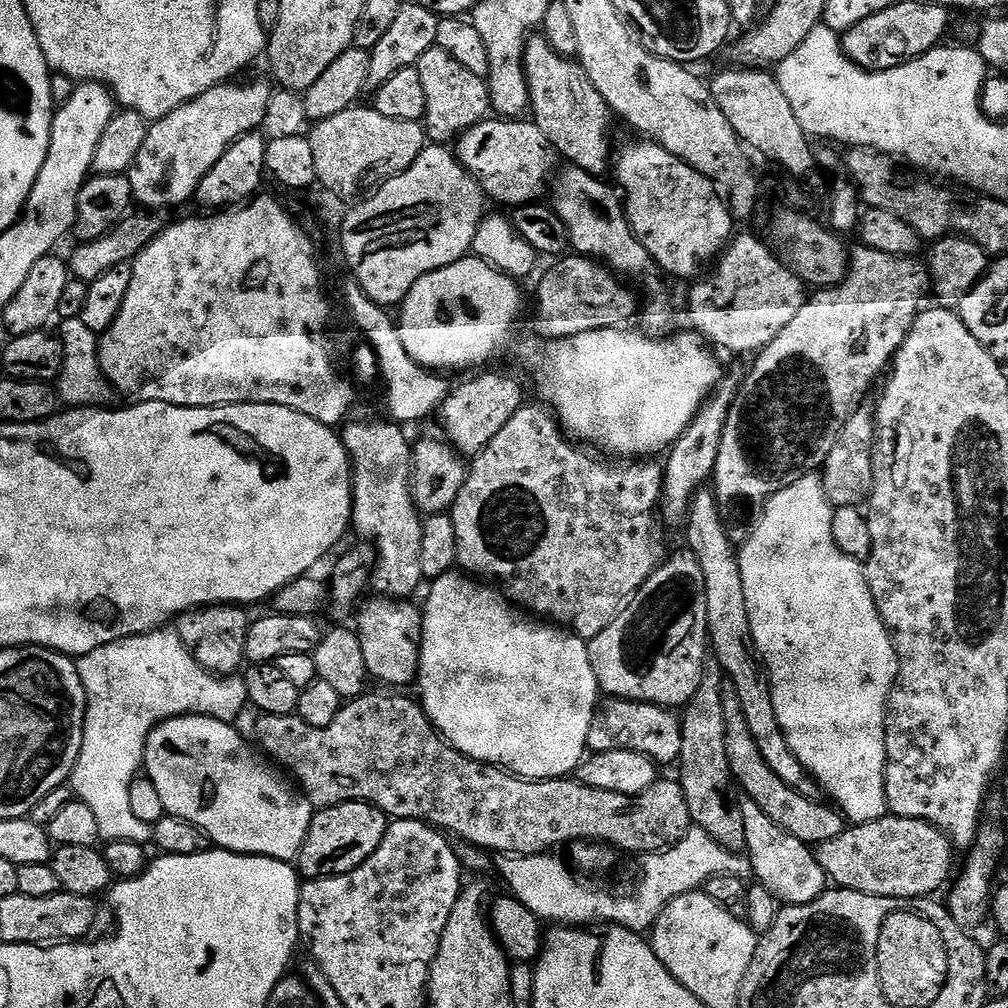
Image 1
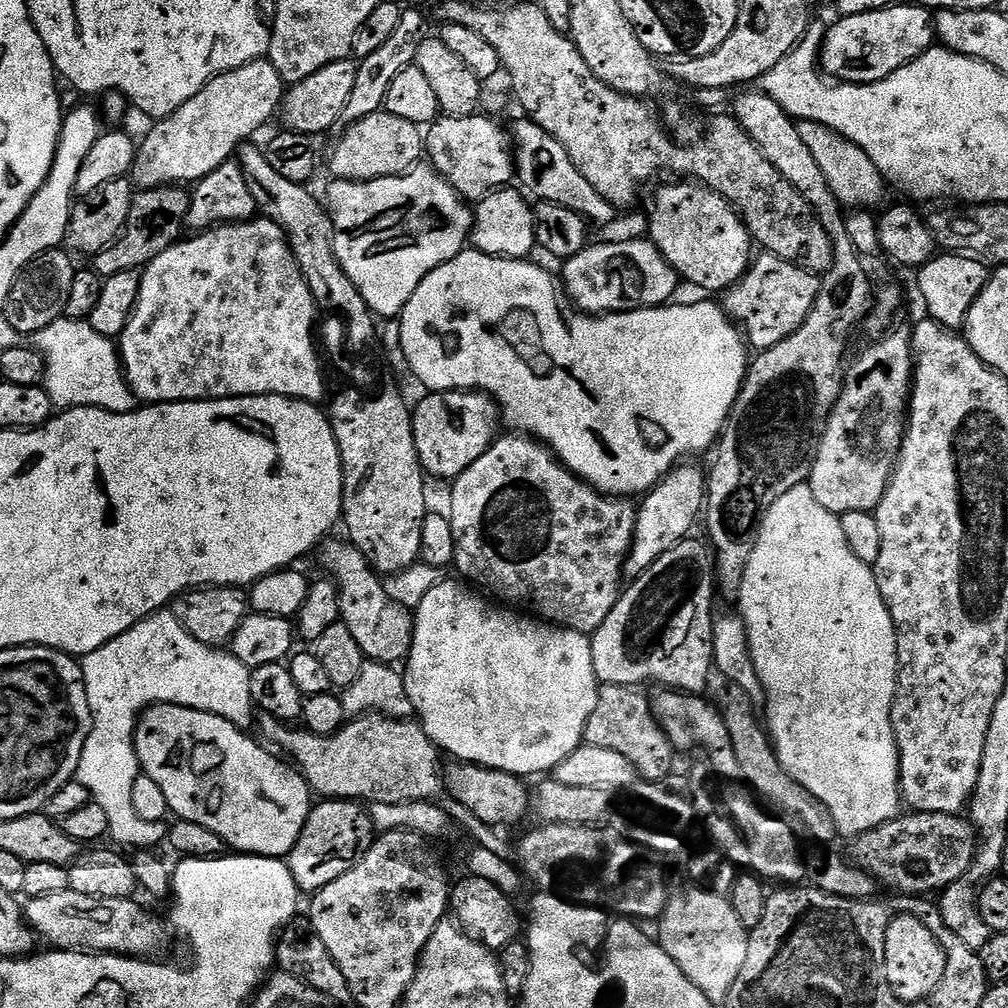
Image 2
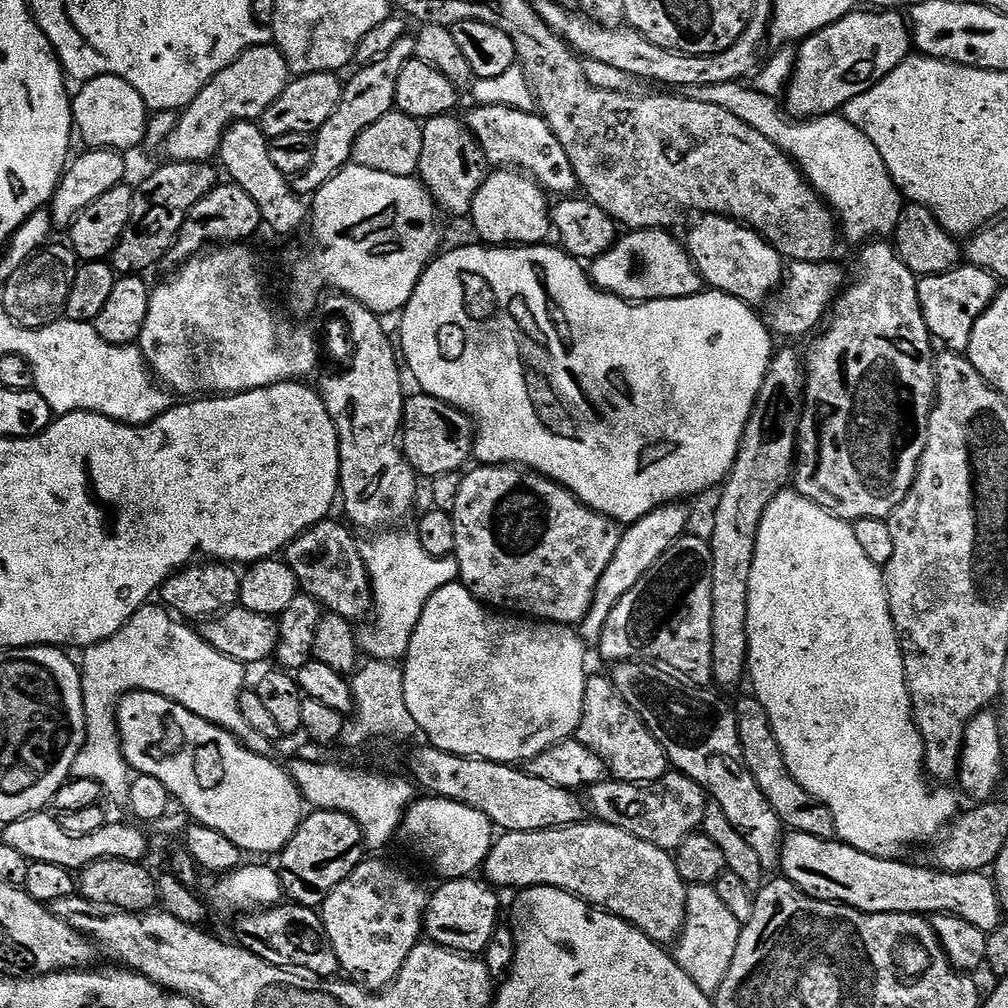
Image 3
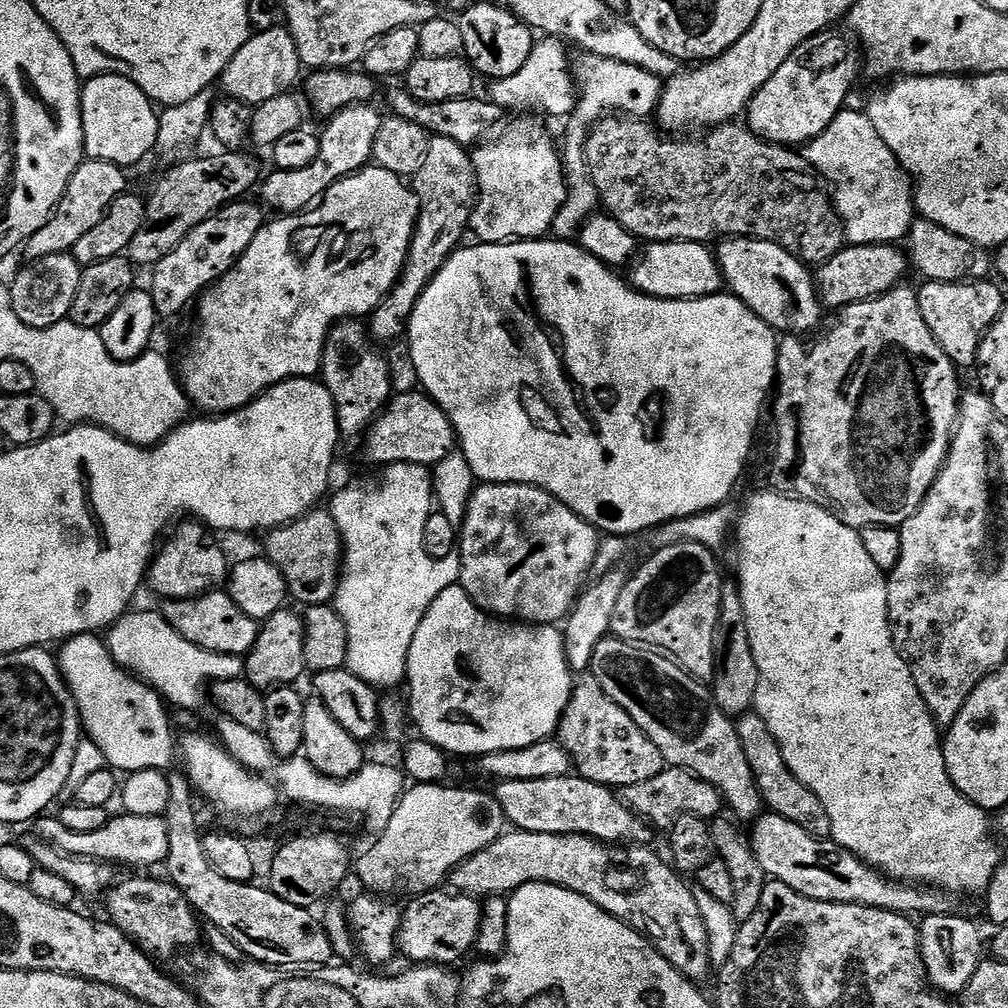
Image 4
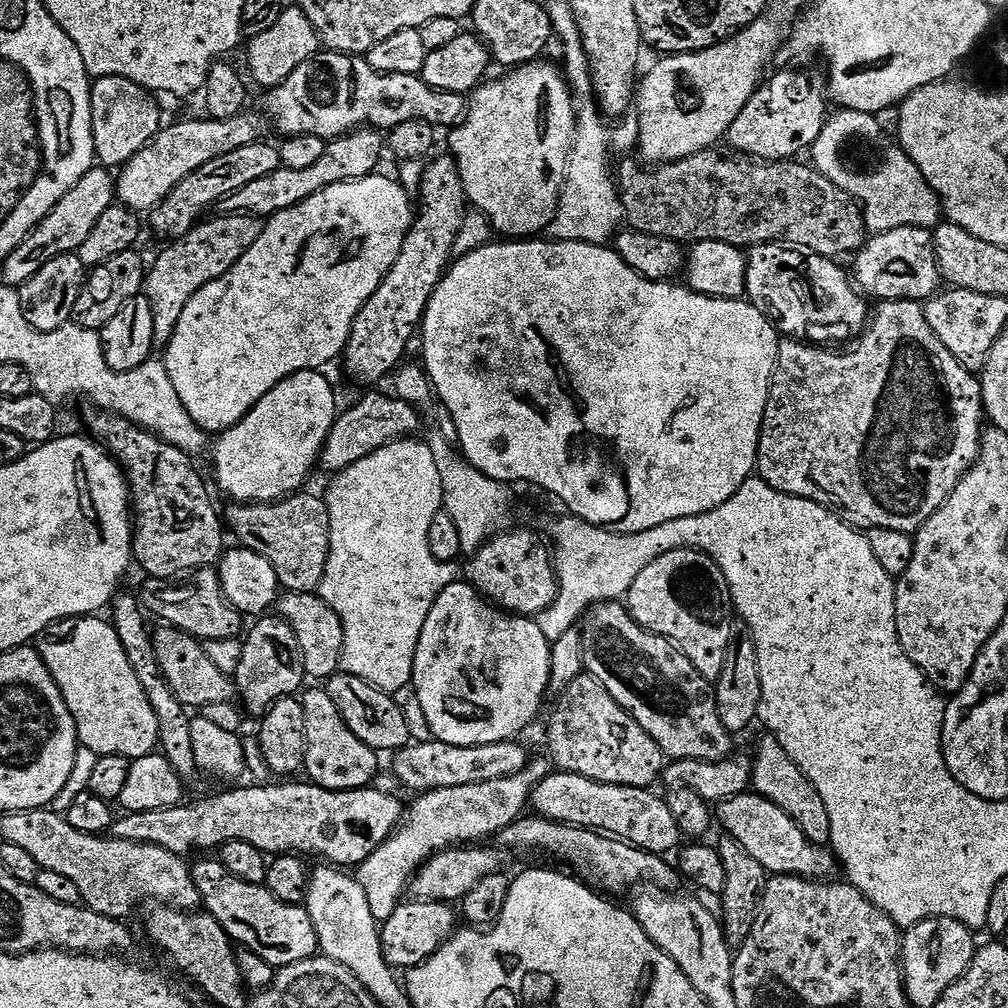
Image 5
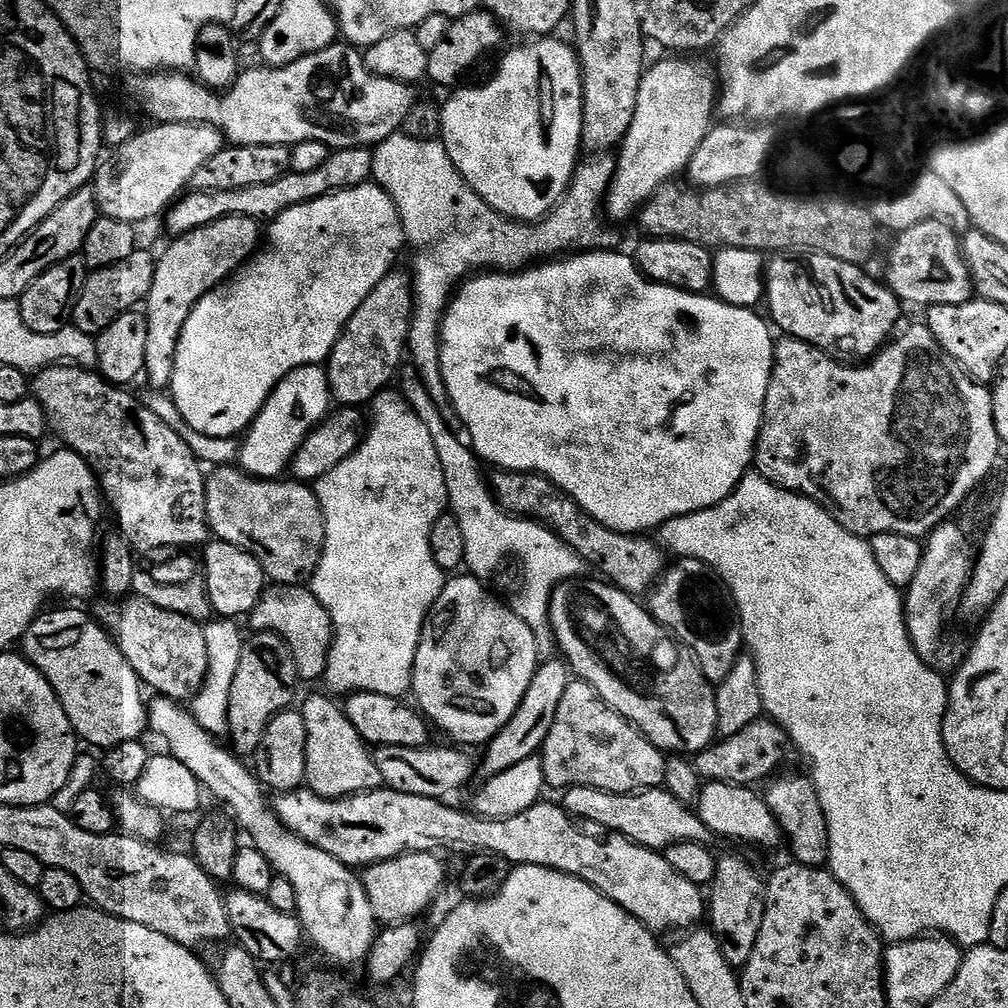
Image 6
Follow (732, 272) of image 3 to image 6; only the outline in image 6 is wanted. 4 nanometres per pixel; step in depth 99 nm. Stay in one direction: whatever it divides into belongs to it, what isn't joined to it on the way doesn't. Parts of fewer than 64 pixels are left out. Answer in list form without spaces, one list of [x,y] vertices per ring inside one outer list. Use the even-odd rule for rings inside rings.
[[[825,252],[773,255],[766,264],[766,305],[771,323],[780,327],[784,336],[812,344],[822,352],[867,361],[893,339],[902,301],[887,283],[879,284],[864,271],[859,264],[830,258]]]

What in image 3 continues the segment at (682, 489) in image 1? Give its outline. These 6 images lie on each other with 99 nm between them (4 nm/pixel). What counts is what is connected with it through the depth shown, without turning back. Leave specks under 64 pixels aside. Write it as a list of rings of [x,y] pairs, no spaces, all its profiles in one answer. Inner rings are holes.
[[[680,502],[664,504],[621,531],[618,550],[614,550],[614,558],[610,558],[610,566],[606,566],[605,573],[598,580],[586,618],[578,625],[580,638],[585,645],[599,645],[602,630],[606,630],[606,618],[610,618],[614,606],[618,606],[618,602],[626,598],[626,594],[630,594],[634,586],[638,586],[642,574],[646,574],[646,570],[650,570],[650,566],[654,566],[654,562],[658,562],[658,558],[662,558],[662,554],[666,554],[666,550],[670,550],[670,546],[674,546],[674,542],[678,542],[681,536],[689,531],[688,512],[684,507],[685,505]]]

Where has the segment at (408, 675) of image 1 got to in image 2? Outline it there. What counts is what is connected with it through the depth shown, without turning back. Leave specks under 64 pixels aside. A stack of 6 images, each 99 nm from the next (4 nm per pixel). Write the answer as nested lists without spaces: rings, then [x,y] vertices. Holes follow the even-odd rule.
[[[332,539],[323,541],[319,549],[320,560],[328,571],[325,573],[336,581],[340,589],[340,620],[346,630],[354,634],[365,658],[393,666],[407,661],[416,625],[413,613],[390,598],[385,581],[372,567],[371,560],[365,558],[347,539]]]

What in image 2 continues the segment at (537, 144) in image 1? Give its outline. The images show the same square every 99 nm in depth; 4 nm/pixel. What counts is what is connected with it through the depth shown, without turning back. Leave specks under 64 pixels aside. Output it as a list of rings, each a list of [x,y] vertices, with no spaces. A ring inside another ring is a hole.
[[[488,114],[441,115],[426,128],[426,160],[436,173],[469,202],[479,202],[491,192],[507,188],[514,180],[514,148],[499,119]]]

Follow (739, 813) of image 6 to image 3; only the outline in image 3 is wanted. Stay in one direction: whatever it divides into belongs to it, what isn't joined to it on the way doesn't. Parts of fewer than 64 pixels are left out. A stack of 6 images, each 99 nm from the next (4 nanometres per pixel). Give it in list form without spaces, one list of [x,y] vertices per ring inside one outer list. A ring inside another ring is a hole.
[[[789,831],[780,845],[779,871],[783,879],[797,884],[805,896],[845,904],[866,914],[957,916],[986,934],[1005,923],[1006,909],[1000,905],[998,890],[987,871],[942,872],[935,866],[923,868],[902,861],[871,856],[839,839],[823,840],[814,838],[814,834]]]

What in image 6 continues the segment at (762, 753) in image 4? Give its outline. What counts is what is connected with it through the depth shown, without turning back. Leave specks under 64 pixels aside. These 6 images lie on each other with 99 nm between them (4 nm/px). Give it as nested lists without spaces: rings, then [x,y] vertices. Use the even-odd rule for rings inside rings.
[[[807,775],[779,776],[767,785],[766,799],[781,833],[786,837],[786,844],[788,840],[788,848],[792,851],[791,859],[811,868],[825,867],[830,850],[830,830],[814,782]]]

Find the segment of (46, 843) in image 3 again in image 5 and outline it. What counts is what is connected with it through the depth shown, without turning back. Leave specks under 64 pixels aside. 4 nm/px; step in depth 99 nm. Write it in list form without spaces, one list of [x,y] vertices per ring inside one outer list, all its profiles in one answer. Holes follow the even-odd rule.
[[[264,782],[259,786],[252,786],[256,788],[236,788],[233,792],[220,792],[217,796],[208,796],[205,800],[197,802],[193,808],[184,808],[185,806],[177,806],[174,808],[167,808],[166,810],[146,810],[145,812],[130,812],[120,817],[113,823],[110,832],[115,839],[129,840],[135,844],[153,844],[154,846],[160,846],[166,850],[170,850],[175,856],[187,857],[188,852],[192,852],[195,848],[212,848],[212,850],[219,849],[221,844],[230,842],[231,840],[237,840],[238,842],[250,842],[250,846],[258,846],[258,850],[262,850],[265,854],[303,854],[312,856],[325,856],[327,863],[332,866],[346,866],[344,864],[352,864],[352,866],[359,866],[366,862],[368,858],[388,838],[392,836],[392,833],[399,828],[402,821],[402,808],[400,810],[399,795],[391,792],[379,792],[374,786],[366,788],[359,788],[358,790],[346,790],[345,792],[335,792],[334,790],[326,790],[320,788],[317,784],[311,782],[303,782],[304,784],[292,784],[296,782]]]

